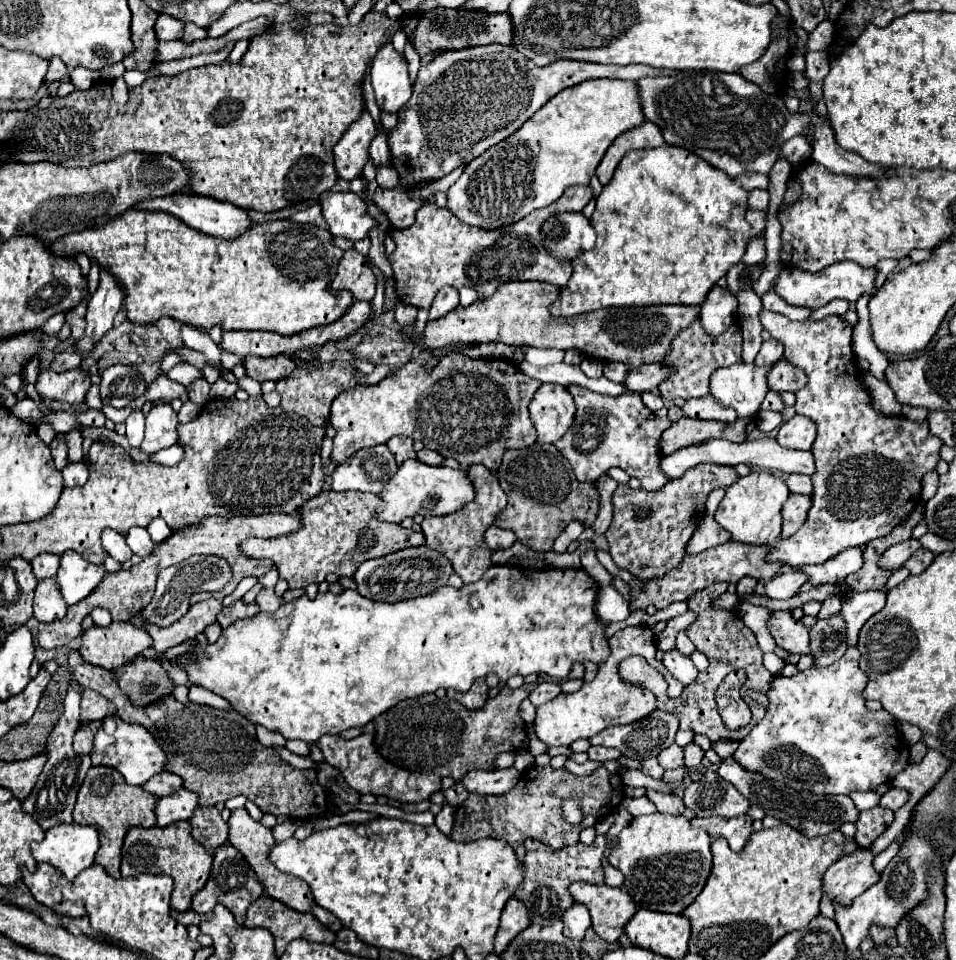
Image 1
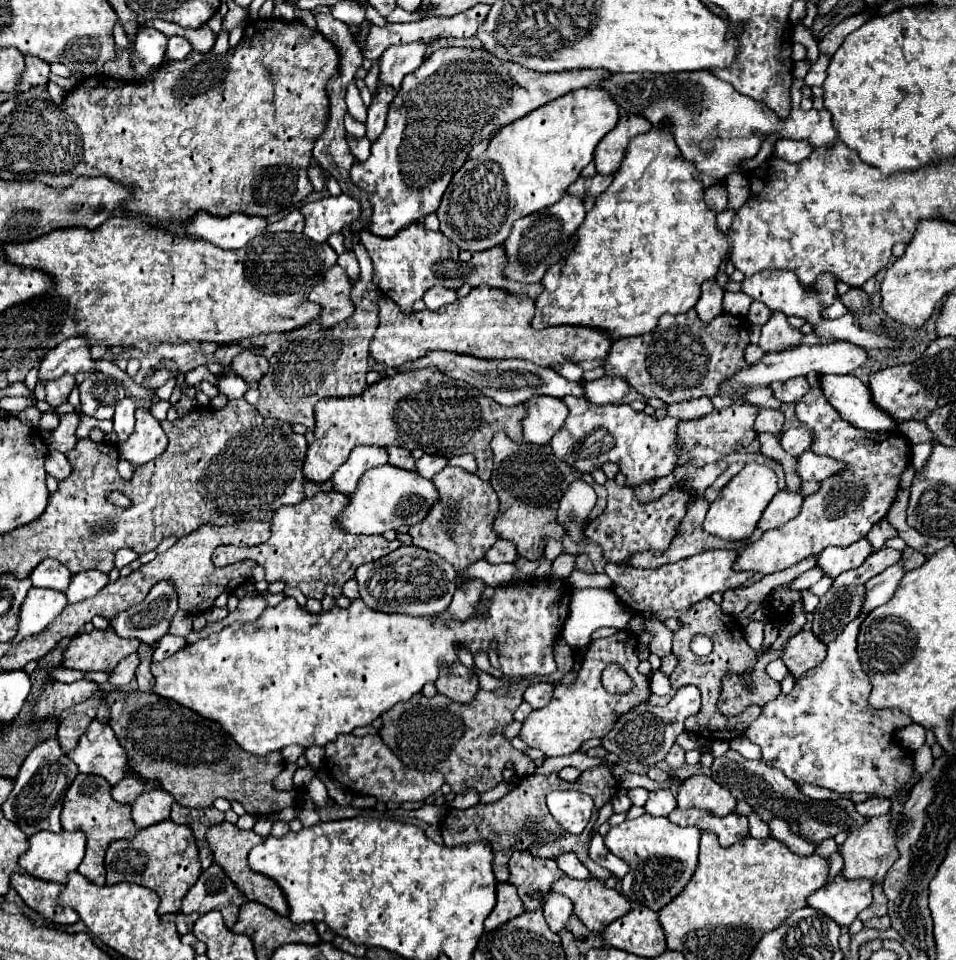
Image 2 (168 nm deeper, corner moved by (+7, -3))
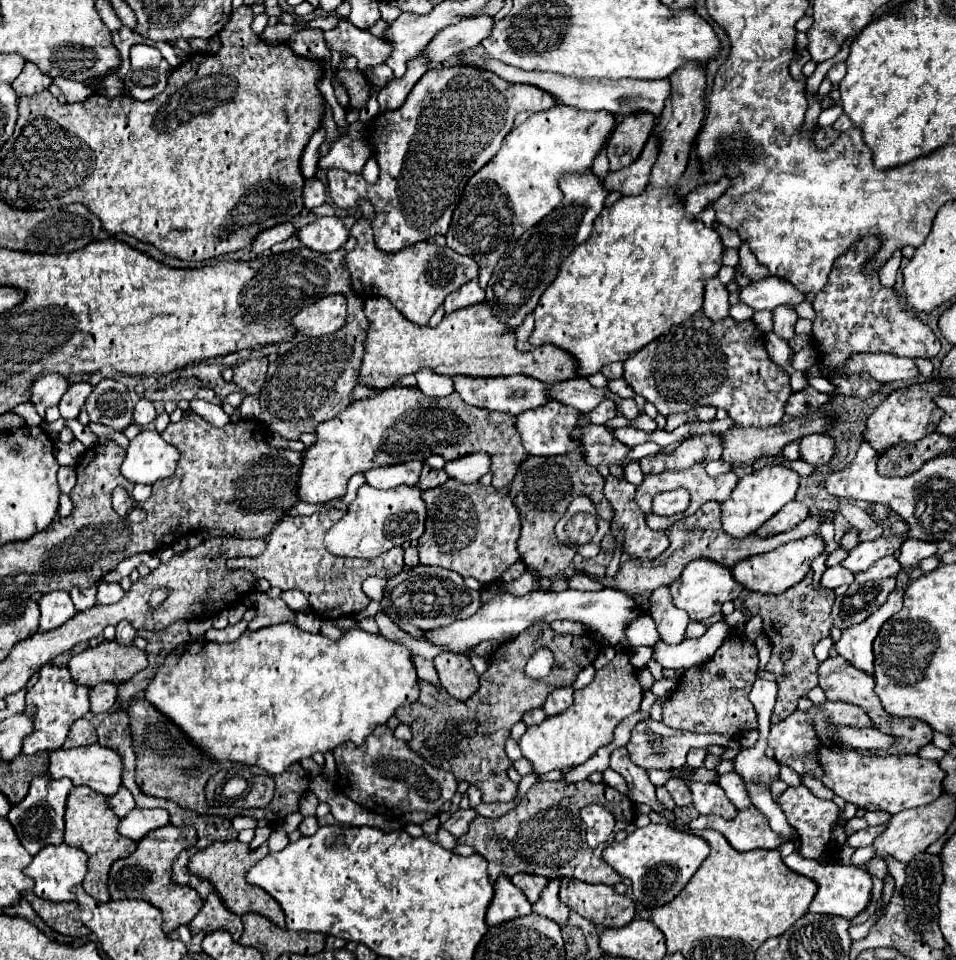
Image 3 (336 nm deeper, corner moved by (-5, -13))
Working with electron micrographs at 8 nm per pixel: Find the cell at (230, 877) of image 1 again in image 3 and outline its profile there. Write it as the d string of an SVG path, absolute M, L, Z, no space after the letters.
M211 892L207 896L203 908L199 910L199 914L189 922L189 930L191 930L191 934L197 934L197 932L209 934L211 930L225 930L237 942L241 938L243 924L241 924L241 918L237 914L229 914L229 910L225 910L225 906L221 906L219 896L215 892Z

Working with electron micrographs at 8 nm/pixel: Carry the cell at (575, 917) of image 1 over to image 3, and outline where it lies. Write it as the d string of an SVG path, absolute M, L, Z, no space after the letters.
M551 880L551 882L543 888L539 900L533 904L533 912L535 912L535 914L541 914L541 916L545 916L545 918L555 920L559 926L565 926L571 908L565 906L565 904L559 900L559 896L557 896L557 892L559 892L559 882L561 882L561 880Z

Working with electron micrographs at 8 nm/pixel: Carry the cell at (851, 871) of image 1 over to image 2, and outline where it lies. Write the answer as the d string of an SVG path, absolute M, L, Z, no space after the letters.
M877 816L869 818L861 828L853 830L847 840L841 844L839 852L843 856L843 870L841 876L847 880L869 880L869 882L883 882L887 870L897 860L897 848L895 848L895 832L897 826L889 826L889 816Z

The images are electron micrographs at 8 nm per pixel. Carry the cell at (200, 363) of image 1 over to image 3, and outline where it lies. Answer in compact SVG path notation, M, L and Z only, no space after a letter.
M251 358L233 366L233 384L245 394L257 396L267 374L267 358Z

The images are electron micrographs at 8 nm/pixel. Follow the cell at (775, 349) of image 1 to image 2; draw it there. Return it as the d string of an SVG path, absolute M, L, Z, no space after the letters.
M773 312L773 318L763 326L759 346L763 348L765 354L771 354L771 352L787 350L791 346L799 346L803 342L803 338L805 338L805 334L801 330L795 330L787 324L785 314Z

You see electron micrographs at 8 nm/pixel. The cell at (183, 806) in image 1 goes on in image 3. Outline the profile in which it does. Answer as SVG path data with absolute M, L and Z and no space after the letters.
M133 808L125 818L121 818L117 832L125 838L139 842L145 834L155 828L169 824L169 814L161 808Z

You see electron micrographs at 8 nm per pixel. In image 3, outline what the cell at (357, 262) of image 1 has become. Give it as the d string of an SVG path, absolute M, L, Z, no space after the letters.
M333 294L317 300L317 304L311 304L309 308L301 310L291 324L299 334L305 336L323 336L329 332L337 332L341 324L345 324L345 296Z

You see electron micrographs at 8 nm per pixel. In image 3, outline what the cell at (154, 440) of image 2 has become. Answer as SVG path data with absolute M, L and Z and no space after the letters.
M143 430L129 442L121 474L135 484L155 484L175 472L177 460L177 450L165 444L157 430Z

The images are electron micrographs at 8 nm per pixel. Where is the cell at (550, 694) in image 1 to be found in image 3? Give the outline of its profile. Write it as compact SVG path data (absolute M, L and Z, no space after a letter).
M557 688L553 690L549 696L547 696L547 702L543 704L543 710L547 716L553 716L553 714L561 714L563 710L567 710L571 704L573 704L573 688Z

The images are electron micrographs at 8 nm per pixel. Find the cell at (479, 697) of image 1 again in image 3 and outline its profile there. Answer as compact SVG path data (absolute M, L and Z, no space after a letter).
M441 652L435 656L433 660L437 674L439 674L439 682L441 686L457 700L467 700L479 684L479 676L469 660L469 656L465 654L449 654L449 652Z

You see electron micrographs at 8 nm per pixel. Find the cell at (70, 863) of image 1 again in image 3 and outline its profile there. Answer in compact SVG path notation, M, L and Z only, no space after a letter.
M67 844L45 846L41 852L33 856L33 862L23 872L33 878L35 896L43 900L51 900L51 902L69 902L69 900L75 900L75 894L71 892L73 886L79 886L87 874L87 856L85 852Z

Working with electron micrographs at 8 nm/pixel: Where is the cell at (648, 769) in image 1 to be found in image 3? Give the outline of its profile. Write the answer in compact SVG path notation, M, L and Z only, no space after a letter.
M671 778L671 780L665 784L665 788L669 790L669 794L671 794L671 798L673 798L673 802L675 802L677 806L685 806L685 804L691 804L691 802L693 802L691 792L689 792L689 786L687 786L685 780Z

